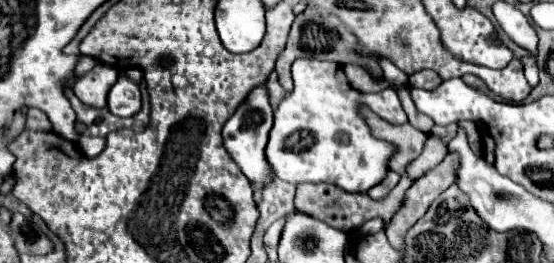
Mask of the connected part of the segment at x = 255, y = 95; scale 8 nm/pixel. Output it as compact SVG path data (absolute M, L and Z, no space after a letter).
M266 85L254 89L246 97L246 101L236 109L236 113L224 123L224 129L222 129L226 153L240 167L240 171L246 175L246 179L252 183L252 187L266 187L272 183L274 171L272 171L272 167L266 159L266 153L264 153L270 129L272 129L272 107L268 103Z

